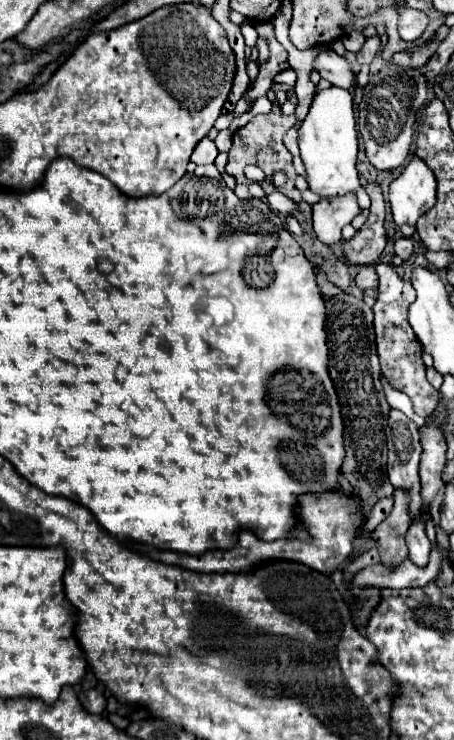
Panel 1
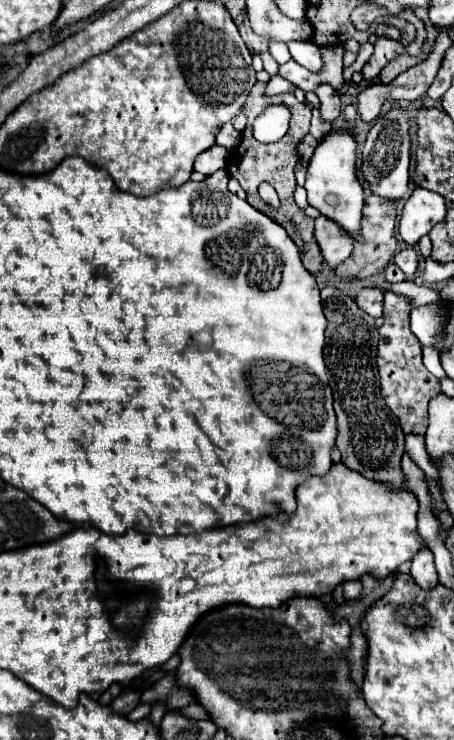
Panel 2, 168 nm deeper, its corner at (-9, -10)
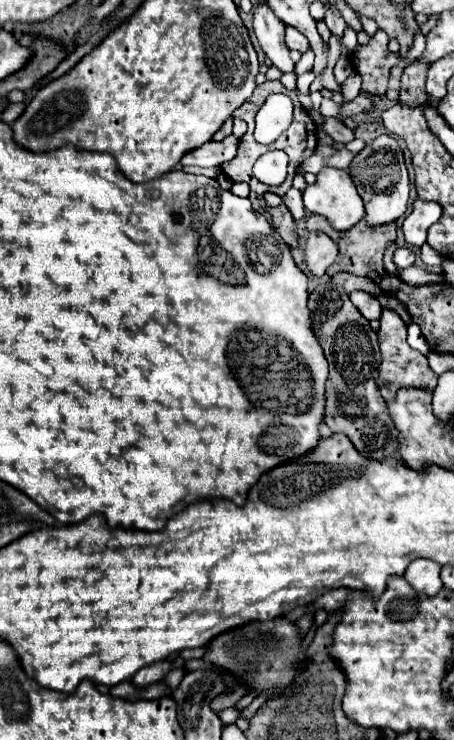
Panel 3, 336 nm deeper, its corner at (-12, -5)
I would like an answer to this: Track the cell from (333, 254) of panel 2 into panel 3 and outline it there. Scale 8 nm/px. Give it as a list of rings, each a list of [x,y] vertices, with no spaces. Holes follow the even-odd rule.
[[[310,233],[302,253],[304,253],[304,265],[308,267],[310,275],[322,277],[326,269],[334,263],[338,245],[330,241],[330,237],[324,233]]]

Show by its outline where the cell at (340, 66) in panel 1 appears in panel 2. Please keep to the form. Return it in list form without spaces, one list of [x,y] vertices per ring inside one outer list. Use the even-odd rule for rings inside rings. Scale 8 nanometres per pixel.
[[[289,42],[287,46],[289,46],[295,62],[299,62],[301,66],[305,66],[311,72],[323,70],[323,56],[313,42]]]

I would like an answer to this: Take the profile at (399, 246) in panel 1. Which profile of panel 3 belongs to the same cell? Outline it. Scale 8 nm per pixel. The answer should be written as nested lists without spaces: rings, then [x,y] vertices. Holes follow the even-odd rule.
[[[398,247],[396,251],[394,251],[394,263],[396,263],[396,267],[410,267],[410,265],[414,265],[414,251],[412,249],[408,249],[408,247]]]

